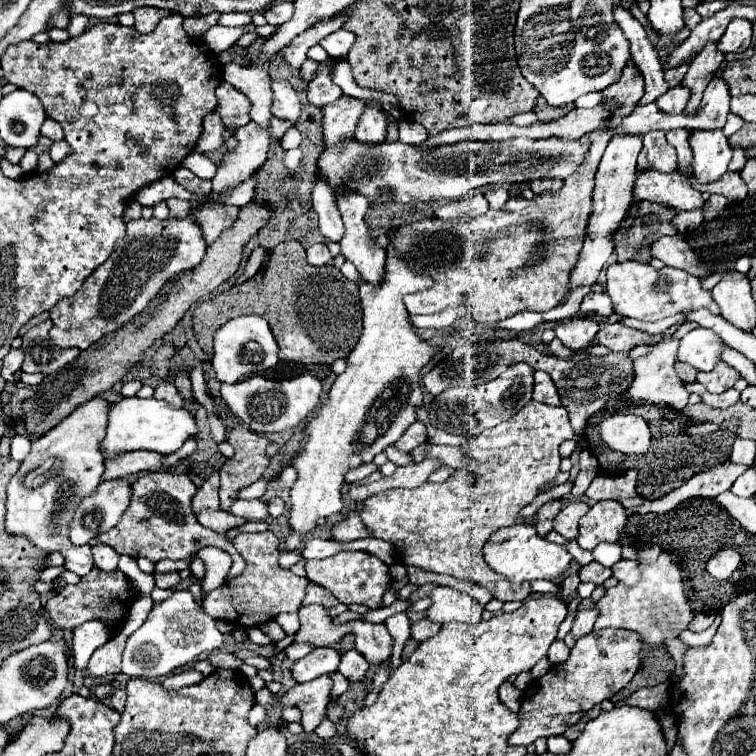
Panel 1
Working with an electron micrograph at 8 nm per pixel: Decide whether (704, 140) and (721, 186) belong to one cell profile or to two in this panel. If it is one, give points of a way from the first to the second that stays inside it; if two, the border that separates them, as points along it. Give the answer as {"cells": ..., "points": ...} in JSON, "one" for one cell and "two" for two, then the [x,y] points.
{"cells":"two","points":[[692,174],[692,176],[697,180],[697,183],[709,184],[721,179],[721,177],[723,177],[723,175],[728,171]]}

